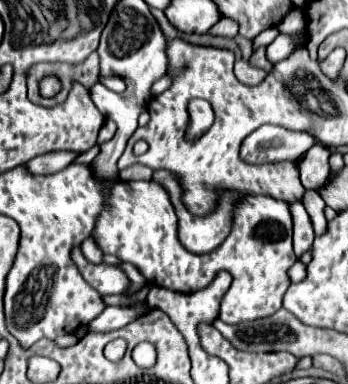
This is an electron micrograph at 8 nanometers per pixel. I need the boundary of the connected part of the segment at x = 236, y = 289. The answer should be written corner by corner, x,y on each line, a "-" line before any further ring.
120,181
94,227
94,239
104,253
116,255
138,267
158,287
194,293
212,283
218,271
232,275
232,285
222,297
220,319
230,325
274,315
290,287
288,269
296,263
292,251
292,217
288,203
268,195
248,195
236,207
232,233
212,253
194,255
182,247
177,234
177,216
169,194
156,181

